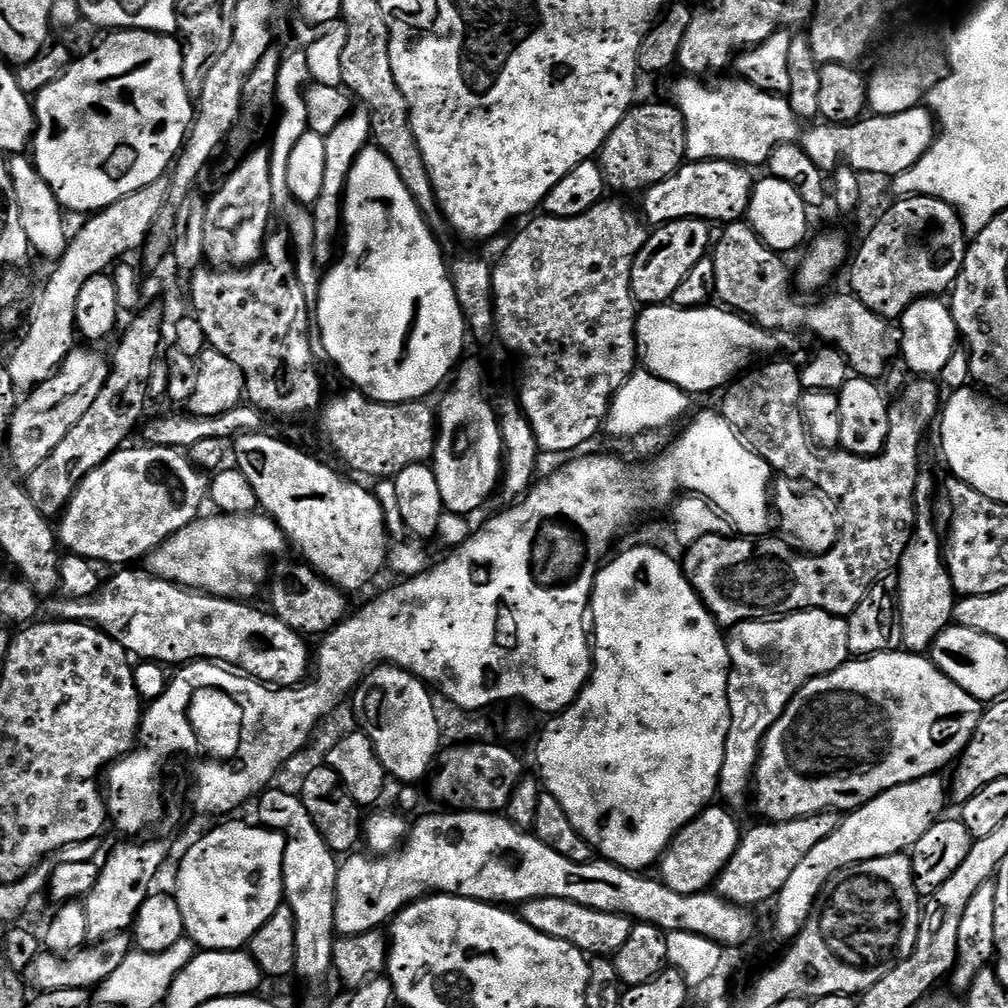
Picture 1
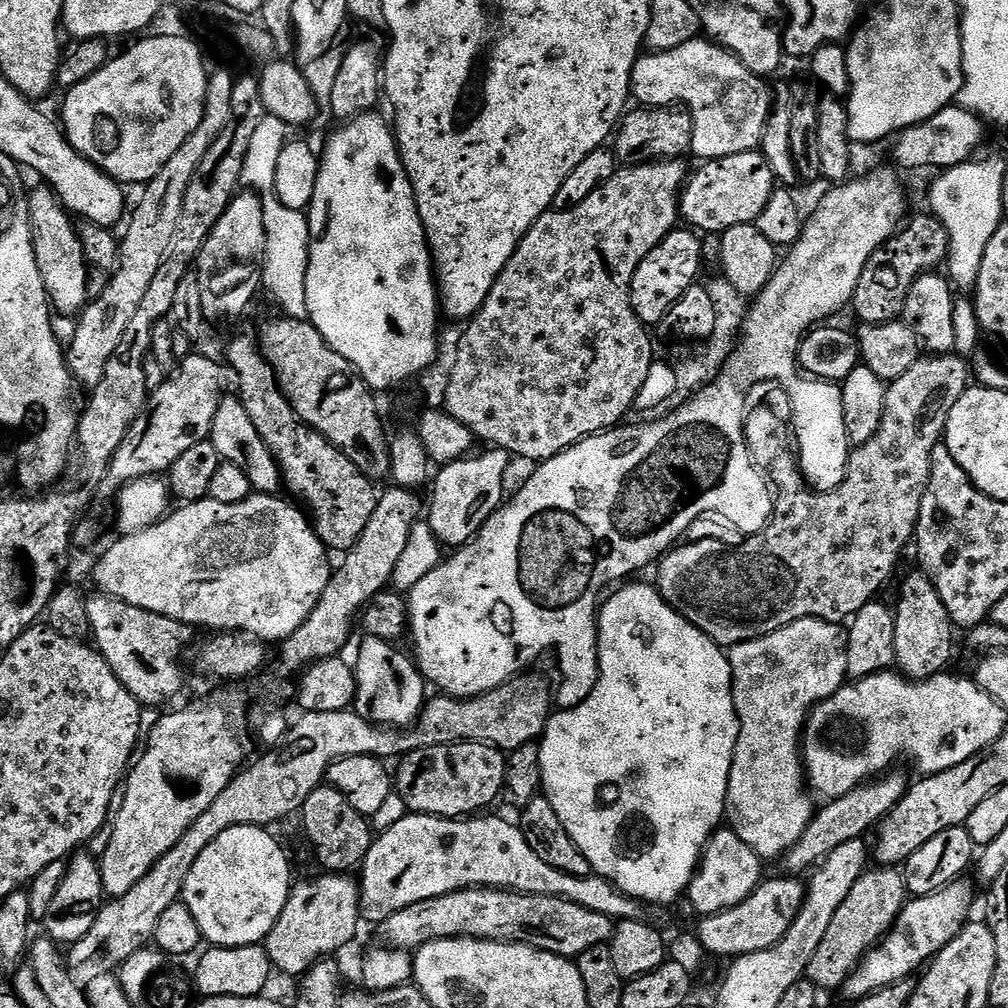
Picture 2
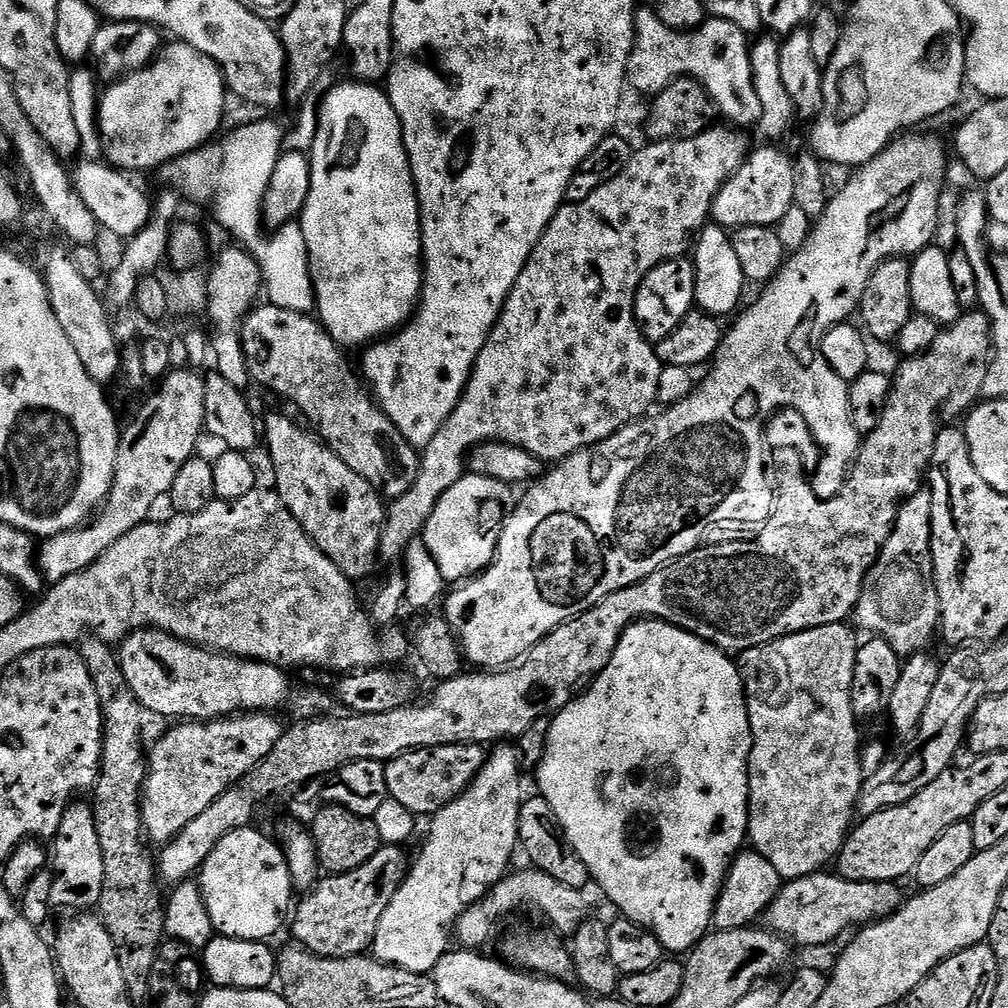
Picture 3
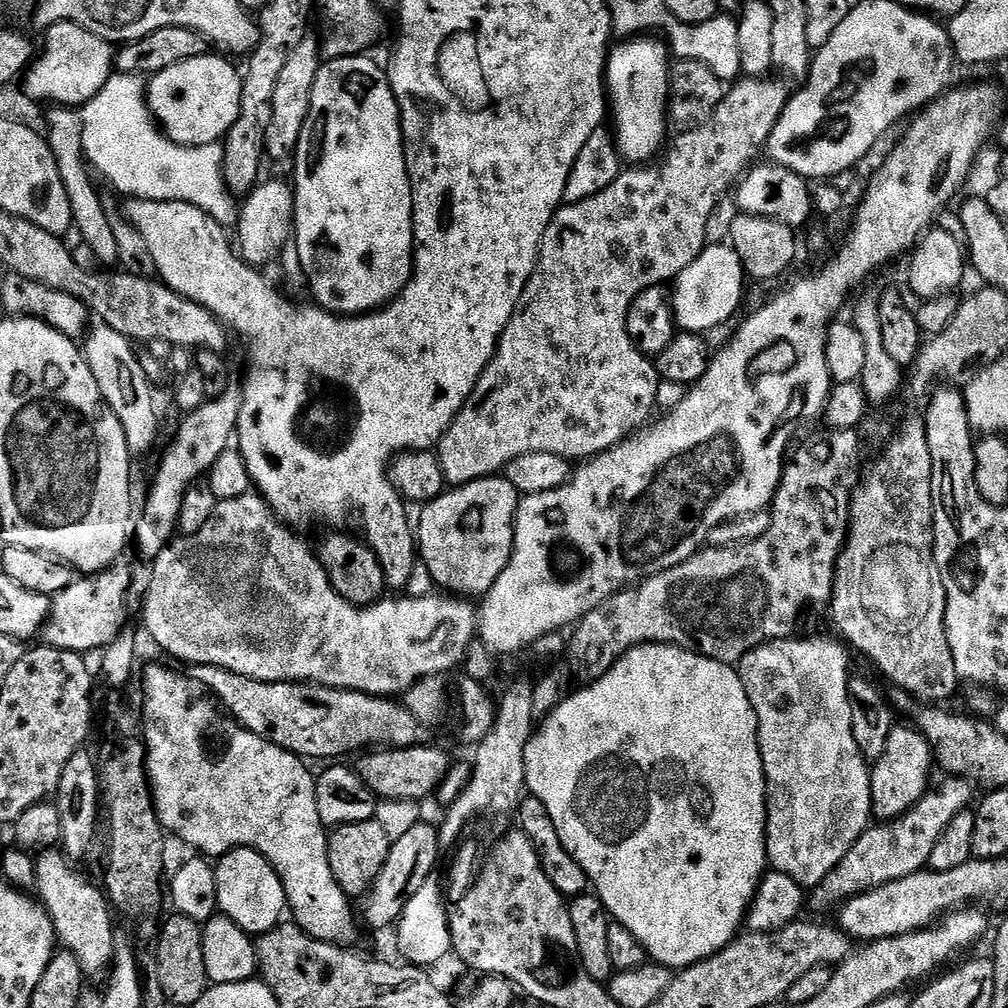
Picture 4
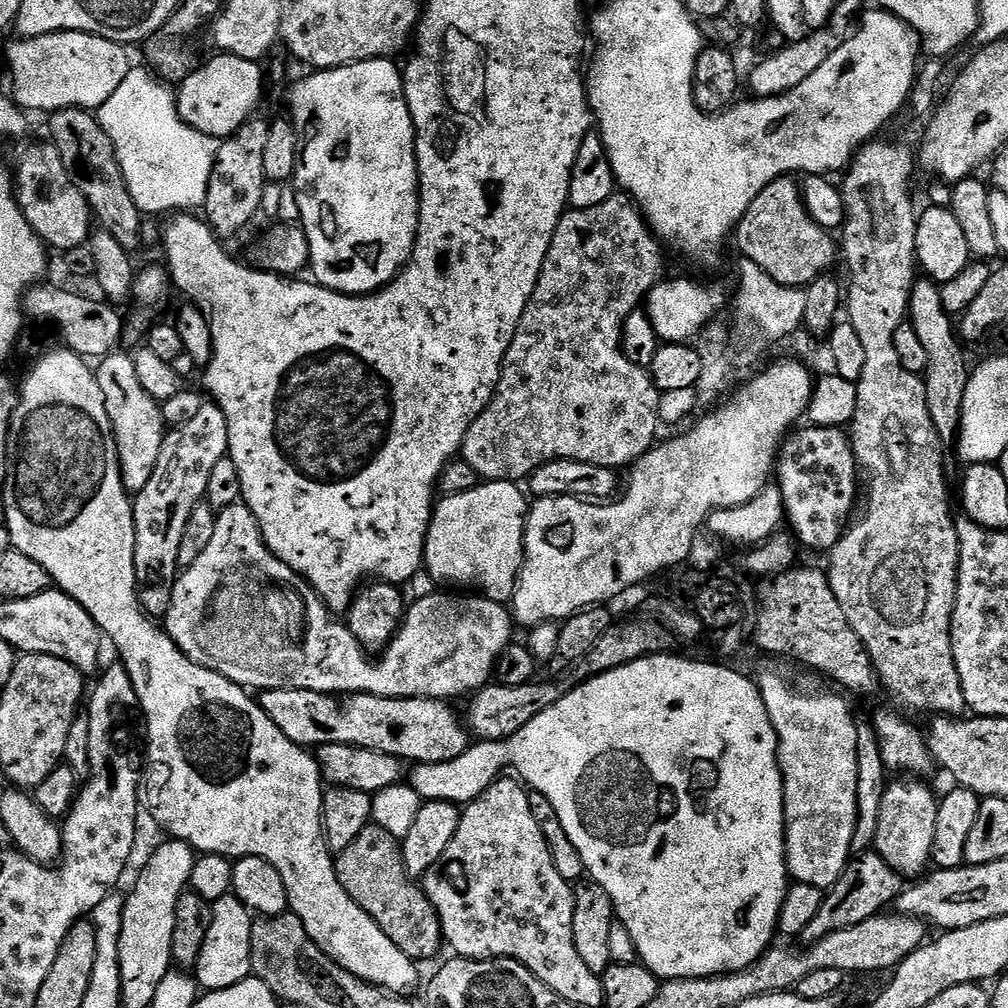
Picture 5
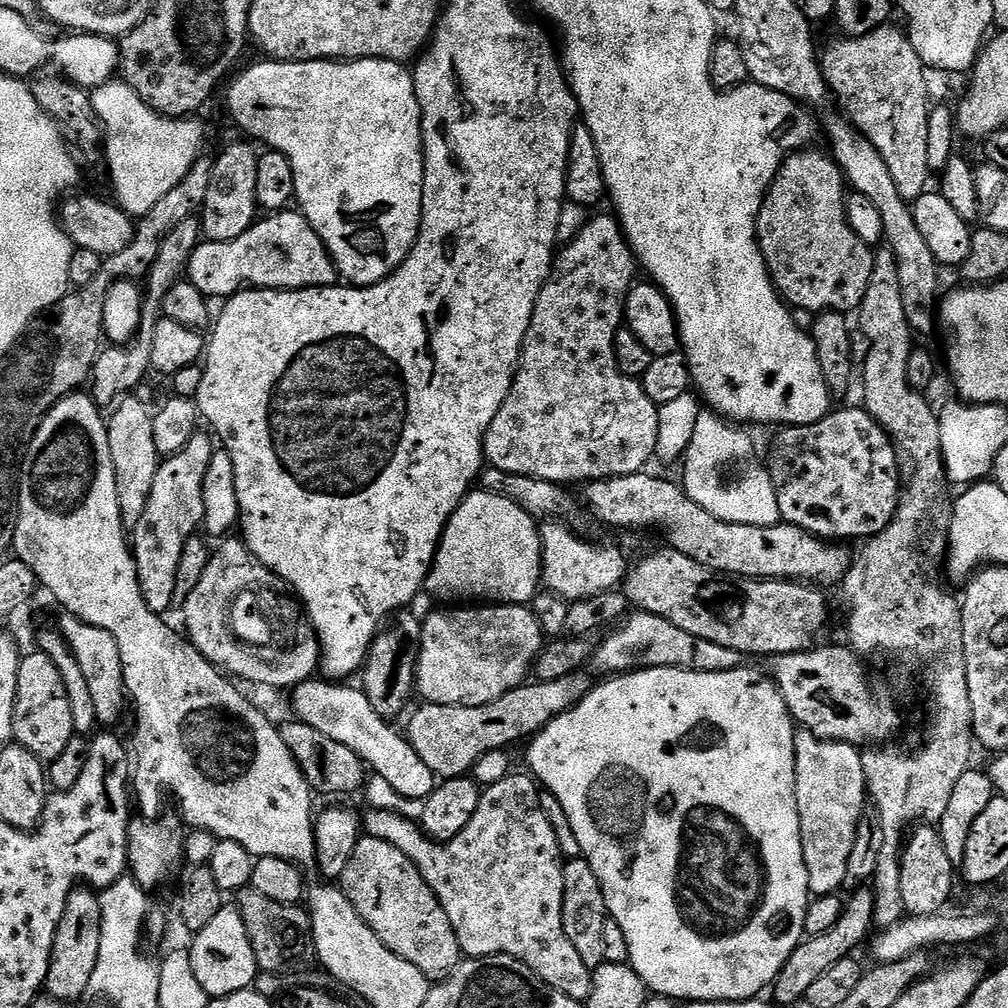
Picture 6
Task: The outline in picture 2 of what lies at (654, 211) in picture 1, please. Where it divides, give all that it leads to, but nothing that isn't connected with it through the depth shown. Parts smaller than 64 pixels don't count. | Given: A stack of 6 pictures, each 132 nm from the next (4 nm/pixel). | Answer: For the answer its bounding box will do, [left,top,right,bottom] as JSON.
[680,150,778,234]

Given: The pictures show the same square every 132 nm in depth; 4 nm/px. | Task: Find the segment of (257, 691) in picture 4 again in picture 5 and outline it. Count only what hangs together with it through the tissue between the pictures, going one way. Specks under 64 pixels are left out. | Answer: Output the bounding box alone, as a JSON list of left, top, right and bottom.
[259,688,470,764]

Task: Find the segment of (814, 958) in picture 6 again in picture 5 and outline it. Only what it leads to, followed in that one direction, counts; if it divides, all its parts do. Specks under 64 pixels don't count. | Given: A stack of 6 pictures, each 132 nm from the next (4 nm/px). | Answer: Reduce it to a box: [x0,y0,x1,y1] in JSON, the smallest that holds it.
[798,850,901,946]

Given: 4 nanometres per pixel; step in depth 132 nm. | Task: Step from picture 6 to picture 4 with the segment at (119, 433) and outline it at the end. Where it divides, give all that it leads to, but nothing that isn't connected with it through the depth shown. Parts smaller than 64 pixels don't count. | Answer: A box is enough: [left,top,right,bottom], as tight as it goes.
[82,326,160,458]

